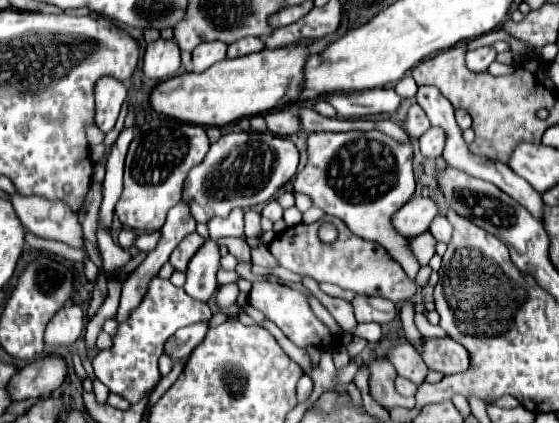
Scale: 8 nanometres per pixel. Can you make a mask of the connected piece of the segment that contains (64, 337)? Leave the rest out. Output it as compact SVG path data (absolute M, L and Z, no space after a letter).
M67 305L53 315L45 329L45 345L57 349L61 345L71 345L83 333L85 313L79 305Z

